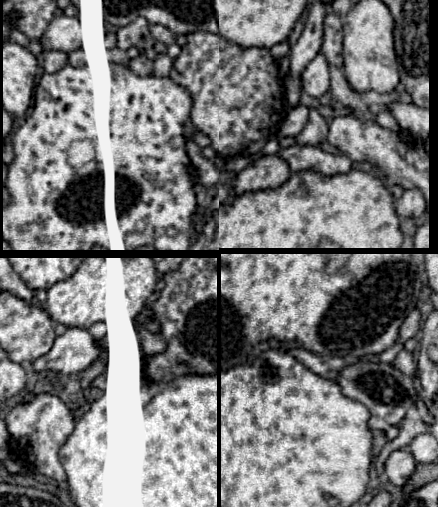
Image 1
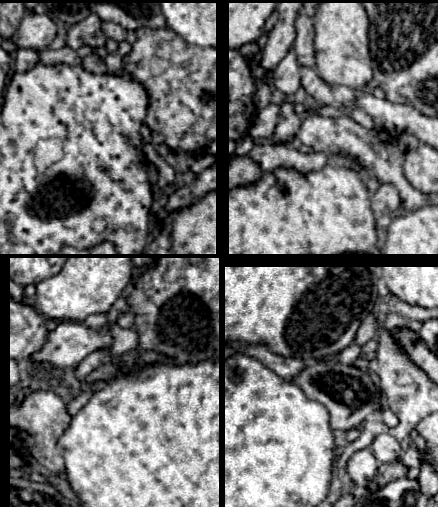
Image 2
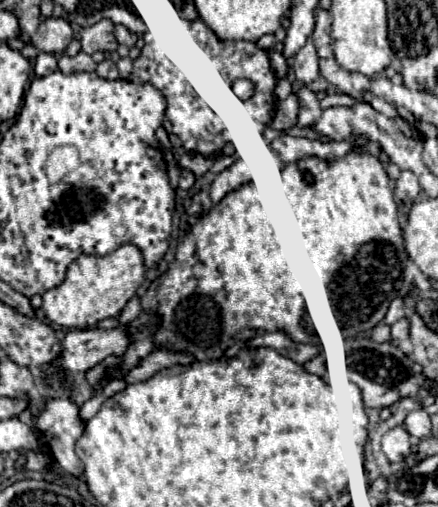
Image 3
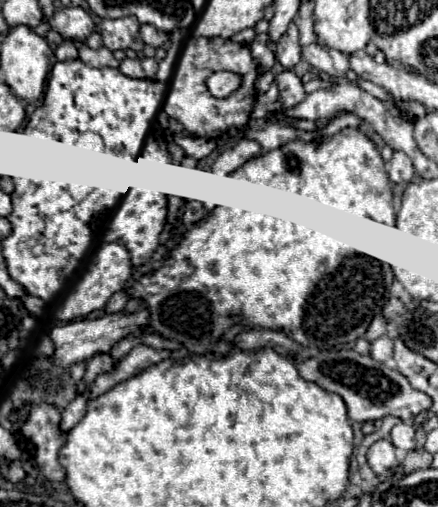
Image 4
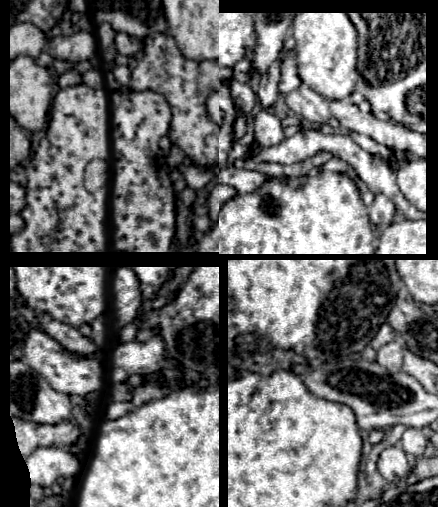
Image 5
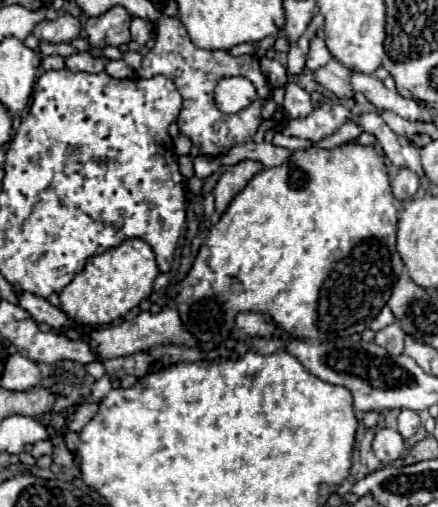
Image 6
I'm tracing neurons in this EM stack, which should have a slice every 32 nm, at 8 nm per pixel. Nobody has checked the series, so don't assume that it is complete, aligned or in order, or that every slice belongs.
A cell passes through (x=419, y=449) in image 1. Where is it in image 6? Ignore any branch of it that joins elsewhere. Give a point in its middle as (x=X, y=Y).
(x=409, y=423)

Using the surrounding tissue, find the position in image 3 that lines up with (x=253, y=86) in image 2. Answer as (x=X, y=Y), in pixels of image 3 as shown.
(x=273, y=77)

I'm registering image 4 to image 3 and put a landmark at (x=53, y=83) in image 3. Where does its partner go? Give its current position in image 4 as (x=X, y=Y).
(x=75, y=72)

